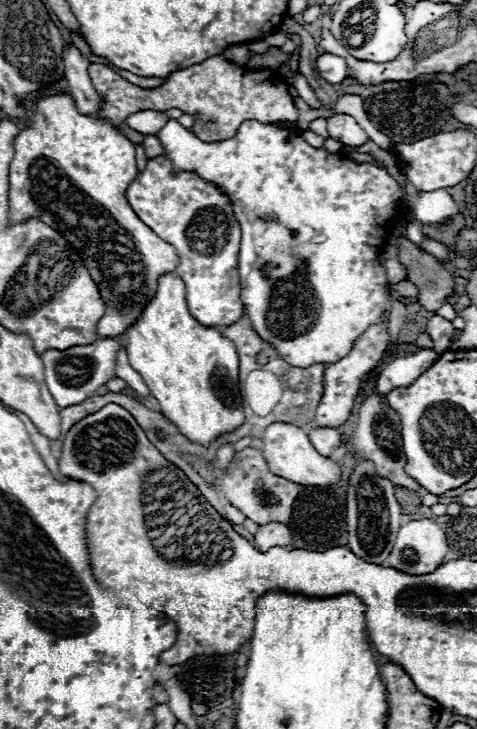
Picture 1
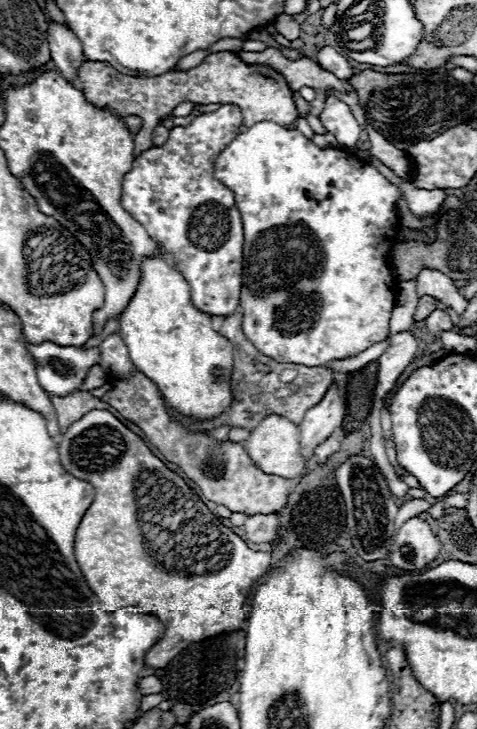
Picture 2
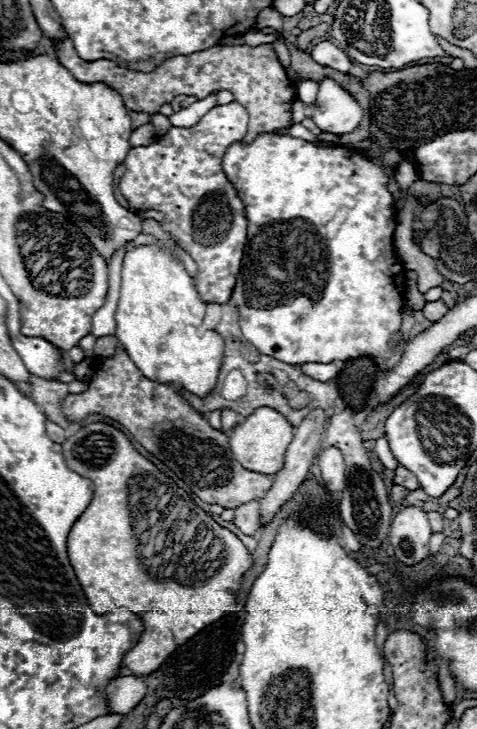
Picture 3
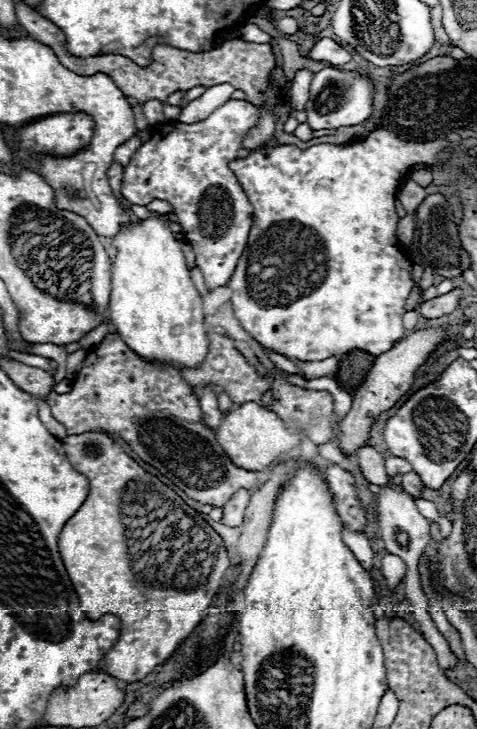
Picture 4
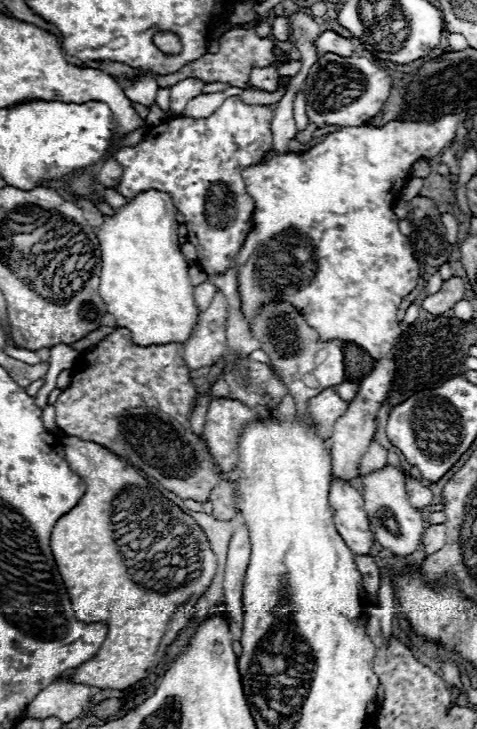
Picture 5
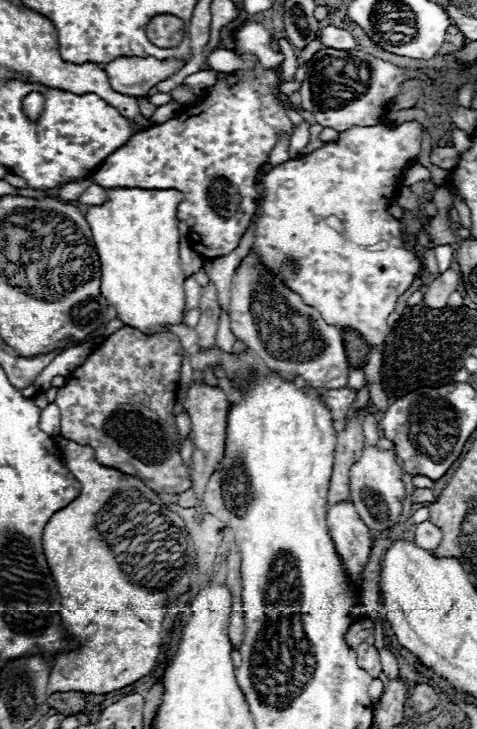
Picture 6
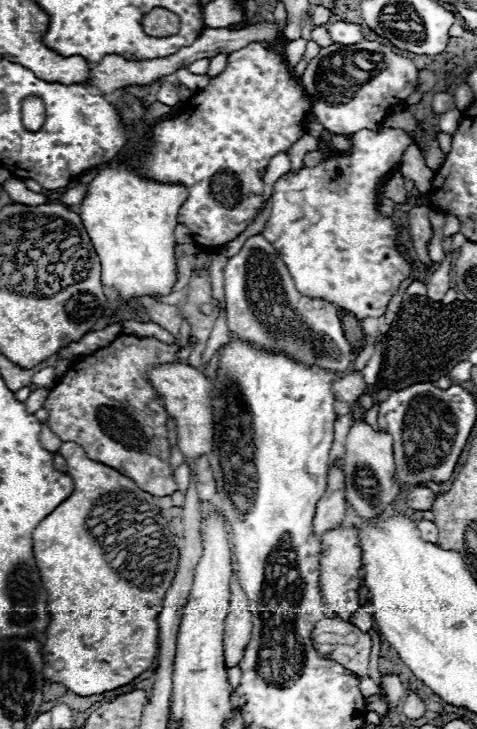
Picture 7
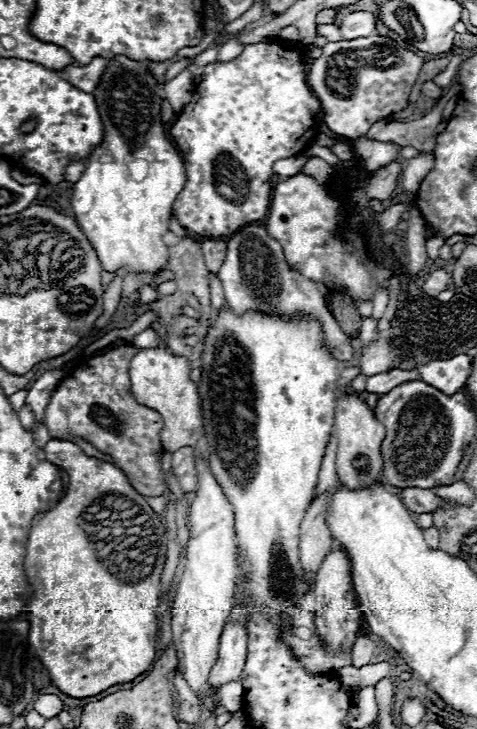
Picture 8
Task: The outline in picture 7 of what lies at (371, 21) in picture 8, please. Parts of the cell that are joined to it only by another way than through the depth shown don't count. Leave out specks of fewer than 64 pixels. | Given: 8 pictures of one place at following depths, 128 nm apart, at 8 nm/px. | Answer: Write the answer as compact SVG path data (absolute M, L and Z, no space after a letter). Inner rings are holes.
M334 22L328 24L328 34L336 44L356 44L362 40L362 32L358 24L350 22Z

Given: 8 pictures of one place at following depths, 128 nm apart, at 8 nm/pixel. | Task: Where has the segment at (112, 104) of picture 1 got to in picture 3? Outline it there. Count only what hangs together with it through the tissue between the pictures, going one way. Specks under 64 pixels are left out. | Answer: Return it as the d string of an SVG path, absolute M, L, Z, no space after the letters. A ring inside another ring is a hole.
M66 38L58 48L56 54L66 70L78 80L78 82L104 82L112 90L116 90L122 96L124 106L136 106L136 112L156 114L160 112L160 106L166 102L172 102L178 94L196 96L198 100L206 98L212 92L230 90L234 94L234 100L240 102L248 110L248 132L244 136L244 142L250 142L256 138L256 134L264 132L276 132L280 128L288 128L292 124L292 104L294 104L294 84L290 84L286 70L280 66L274 50L270 44L252 48L252 46L212 46L202 52L194 52L190 56L174 56L166 60L162 66L158 66L154 72L132 72L116 66L110 60L96 60L86 62L82 60L72 40ZM148 122L148 124L136 128L136 130L130 134L130 146L132 146L132 148L136 148L136 146L148 146L148 144L154 142L154 138L156 138L156 130L154 130L154 126Z

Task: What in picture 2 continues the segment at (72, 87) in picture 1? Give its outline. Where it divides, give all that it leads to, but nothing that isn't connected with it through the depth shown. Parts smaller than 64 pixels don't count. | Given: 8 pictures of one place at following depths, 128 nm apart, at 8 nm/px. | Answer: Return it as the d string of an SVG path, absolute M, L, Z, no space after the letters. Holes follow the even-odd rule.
M50 22L50 28L48 28L48 44L50 44L52 60L58 66L60 74L68 82L74 84L78 80L78 68L86 60L86 56L82 52L80 40L68 28Z

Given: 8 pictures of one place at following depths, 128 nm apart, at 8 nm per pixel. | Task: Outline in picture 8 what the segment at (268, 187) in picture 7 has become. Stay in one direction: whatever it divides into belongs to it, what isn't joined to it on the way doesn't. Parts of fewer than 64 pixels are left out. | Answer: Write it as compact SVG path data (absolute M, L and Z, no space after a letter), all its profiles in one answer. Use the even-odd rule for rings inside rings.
M292 156L292 158L282 158L282 160L276 160L272 170L274 174L278 176L294 176L300 172L300 168L304 166L306 162L306 156Z

